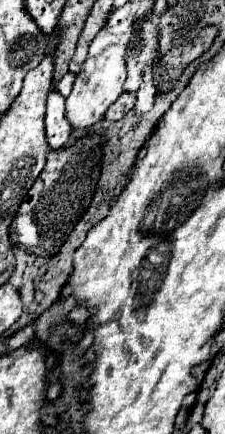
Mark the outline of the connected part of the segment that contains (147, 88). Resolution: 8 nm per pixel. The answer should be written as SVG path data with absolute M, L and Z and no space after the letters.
M153 66L143 68L143 84L137 92L137 102L135 102L135 114L145 114L151 110L153 100L157 94L157 86L153 80Z

